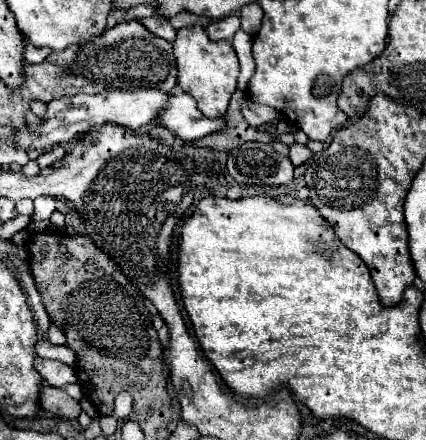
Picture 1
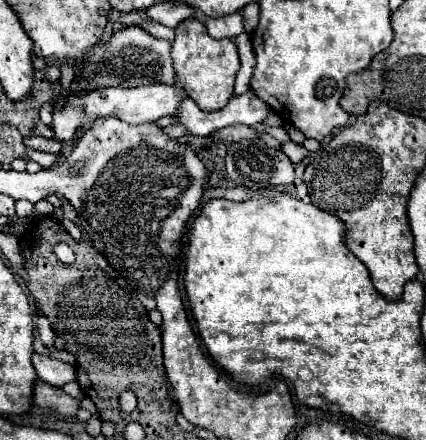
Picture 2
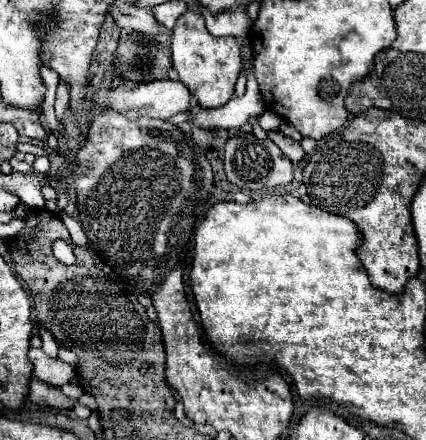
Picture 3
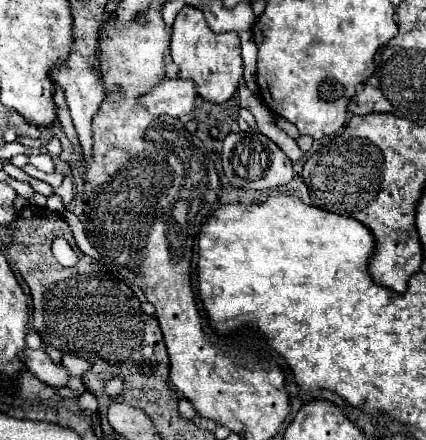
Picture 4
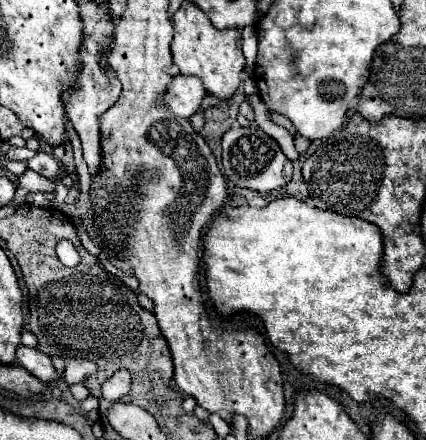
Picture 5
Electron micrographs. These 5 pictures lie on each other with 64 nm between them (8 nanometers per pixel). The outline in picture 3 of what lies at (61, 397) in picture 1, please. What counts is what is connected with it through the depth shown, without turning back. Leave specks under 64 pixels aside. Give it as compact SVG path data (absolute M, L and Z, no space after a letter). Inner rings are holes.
M36 376L30 378L28 400L38 406L50 406L50 408L60 408L60 410L72 410L76 406L76 402L72 398L64 396L60 388L44 384Z

